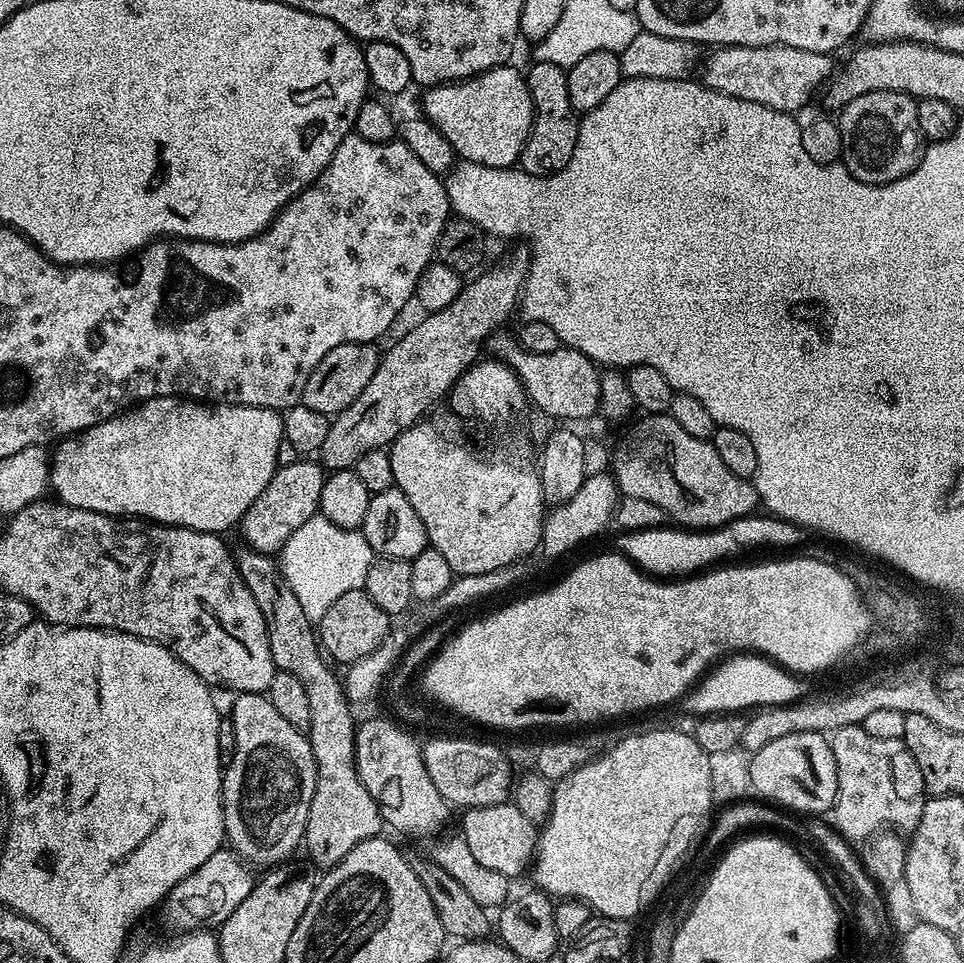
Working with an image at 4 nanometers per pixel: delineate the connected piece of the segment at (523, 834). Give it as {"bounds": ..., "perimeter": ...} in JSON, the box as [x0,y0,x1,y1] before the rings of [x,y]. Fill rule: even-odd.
{"bounds":[459,802,538,878],"perimeter":[[[505,802],[469,808],[463,813],[459,831],[462,833],[466,846],[470,846],[470,854],[486,870],[498,870],[498,874],[515,878],[529,871],[536,855],[538,828],[516,808],[515,803]]]}

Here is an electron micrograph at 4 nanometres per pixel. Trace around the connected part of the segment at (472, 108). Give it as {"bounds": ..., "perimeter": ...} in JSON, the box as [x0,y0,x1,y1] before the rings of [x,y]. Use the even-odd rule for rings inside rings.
{"bounds":[423,67,532,168],"perimeter":[[[512,67],[491,68],[471,76],[468,80],[437,84],[425,91],[428,93],[424,96],[423,119],[429,120],[444,135],[460,160],[495,168],[511,168],[519,161],[520,151],[523,150],[532,129],[532,99],[525,73]]]}

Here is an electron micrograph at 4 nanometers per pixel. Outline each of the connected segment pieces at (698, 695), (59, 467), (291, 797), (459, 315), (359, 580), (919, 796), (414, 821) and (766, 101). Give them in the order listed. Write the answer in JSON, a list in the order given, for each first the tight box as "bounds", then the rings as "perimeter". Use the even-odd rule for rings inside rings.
[{"bounds":[684,654,808,716],"perimeter":[[[736,654],[713,667],[687,693],[684,703],[694,716],[732,714],[746,708],[793,704],[805,699],[808,686],[803,677],[758,654]]]},{"bounds":[50,396,284,534],"perimeter":[[[155,396],[152,400],[137,403],[123,412],[116,413],[108,420],[90,426],[84,432],[78,432],[74,436],[59,441],[55,445],[56,453],[53,451],[50,456],[50,488],[55,499],[66,506],[94,510],[117,518],[139,518],[158,524],[173,524],[175,528],[224,534],[227,533],[227,528],[235,529],[239,525],[246,510],[250,510],[254,498],[258,498],[258,494],[262,494],[262,490],[266,490],[270,478],[276,473],[278,446],[283,440],[284,418],[275,408],[201,402],[199,399],[183,396]]]},{"bounds":[222,692,316,866],"perimeter":[[[241,692],[235,697],[236,700],[232,704],[232,713],[230,719],[232,721],[232,733],[236,739],[234,746],[234,762],[230,762],[222,772],[222,791],[224,793],[224,835],[227,843],[233,852],[240,857],[241,860],[249,865],[268,864],[264,866],[275,866],[283,864],[296,852],[296,847],[301,847],[304,831],[308,825],[308,815],[310,814],[310,802],[314,798],[314,790],[316,789],[316,763],[314,762],[314,754],[312,753],[312,744],[307,735],[301,729],[290,726],[290,722],[286,722],[286,718],[282,718],[282,714],[278,714],[278,710],[274,710],[274,706],[268,700],[267,695],[258,692]]]},{"bounds":[318,247,530,472],"perimeter":[[[527,247],[514,249],[497,268],[476,274],[481,276],[473,275],[473,280],[461,287],[458,298],[454,298],[450,306],[427,313],[423,317],[425,320],[418,321],[397,344],[390,345],[388,352],[386,348],[381,355],[378,370],[374,370],[374,378],[370,378],[366,390],[362,390],[362,394],[358,394],[358,398],[354,398],[354,402],[350,402],[350,406],[346,406],[346,410],[338,413],[329,423],[326,439],[318,453],[319,463],[333,472],[340,472],[344,468],[355,469],[362,454],[375,448],[388,448],[392,441],[404,433],[405,428],[425,419],[429,415],[428,411],[443,396],[445,399],[451,393],[457,378],[481,359],[488,337],[501,331],[505,327],[504,323],[511,318],[512,311],[517,311],[529,263],[530,252]]]},{"bounds":[278,514,373,622],"perimeter":[[[319,514],[302,522],[278,553],[284,581],[294,590],[306,618],[313,622],[319,622],[322,614],[326,614],[342,594],[363,588],[366,570],[370,570],[373,559],[372,547],[366,542],[363,531],[342,530],[342,526],[334,526],[334,522]]]},{"bounds":[831,724,926,842],"perimeter":[[[859,724],[831,733],[834,766],[838,770],[838,794],[834,827],[849,842],[867,842],[878,832],[895,830],[911,834],[922,818],[926,793],[922,770],[903,740],[883,740],[866,734]]]},{"bounds":[354,718,450,838],"perimeter":[[[392,718],[361,723],[356,730],[354,763],[362,786],[366,786],[370,798],[380,807],[381,821],[387,827],[389,824],[400,832],[436,838],[445,831],[450,808],[442,794],[438,794],[438,786],[430,782],[430,774],[426,774],[421,741],[416,741],[411,734]]]},{"bounds":[702,44,834,114],"perimeter":[[[737,44],[731,46],[716,46],[711,49],[712,52],[704,60],[704,76],[702,76],[702,82],[708,88],[713,88],[716,92],[722,94],[730,94],[730,98],[742,98],[746,102],[758,102],[762,106],[770,106],[774,110],[779,112],[786,112],[789,114],[799,113],[799,108],[804,108],[812,100],[812,95],[819,93],[827,84],[829,78],[831,78],[834,71],[834,65],[832,65],[833,57],[827,52],[811,52],[810,50],[798,50],[798,46],[782,46],[781,44],[775,44],[774,46],[738,46]]]}]

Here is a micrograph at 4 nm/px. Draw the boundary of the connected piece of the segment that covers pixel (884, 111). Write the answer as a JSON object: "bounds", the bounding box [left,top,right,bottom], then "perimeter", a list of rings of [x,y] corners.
{"bounds":[838,92,922,184],"perimeter":[[[871,92],[854,98],[838,112],[844,155],[842,163],[848,173],[867,184],[889,184],[910,174],[920,164],[922,133],[918,122],[917,101],[901,92]]]}

